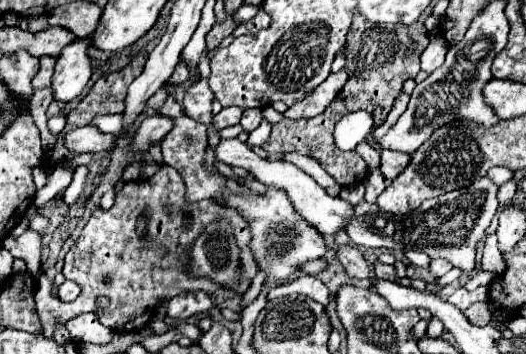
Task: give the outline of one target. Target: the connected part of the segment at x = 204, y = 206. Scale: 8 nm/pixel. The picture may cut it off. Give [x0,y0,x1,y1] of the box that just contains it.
[36,168,258,338]

